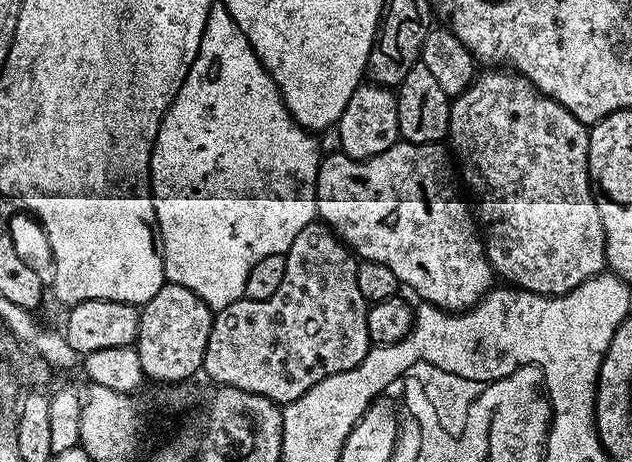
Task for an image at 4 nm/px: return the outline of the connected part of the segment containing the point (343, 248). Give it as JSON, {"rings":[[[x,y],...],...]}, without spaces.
{"rings":[[[327,224],[306,225],[286,253],[286,274],[276,293],[265,300],[241,298],[213,315],[203,375],[208,375],[213,385],[253,392],[283,406],[302,398],[318,382],[354,370],[366,358],[370,347],[367,330],[370,305],[362,290],[358,290],[362,276],[356,273],[356,264],[357,257]]]}

